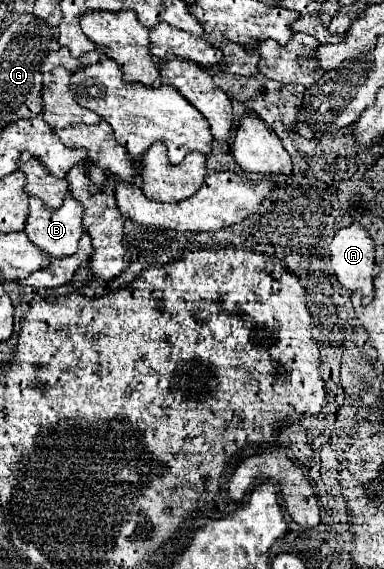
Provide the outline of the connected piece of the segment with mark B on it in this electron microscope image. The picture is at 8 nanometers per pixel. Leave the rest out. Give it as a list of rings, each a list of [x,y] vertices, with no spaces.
[[[68,196],[62,204],[62,208],[52,210],[46,208],[44,202],[40,202],[38,198],[30,198],[30,216],[26,222],[24,232],[28,234],[28,238],[40,246],[42,250],[46,250],[52,258],[66,258],[70,254],[74,254],[78,250],[78,240],[84,234],[84,224],[82,224],[82,214],[84,208],[78,200],[74,200],[72,196]]]

